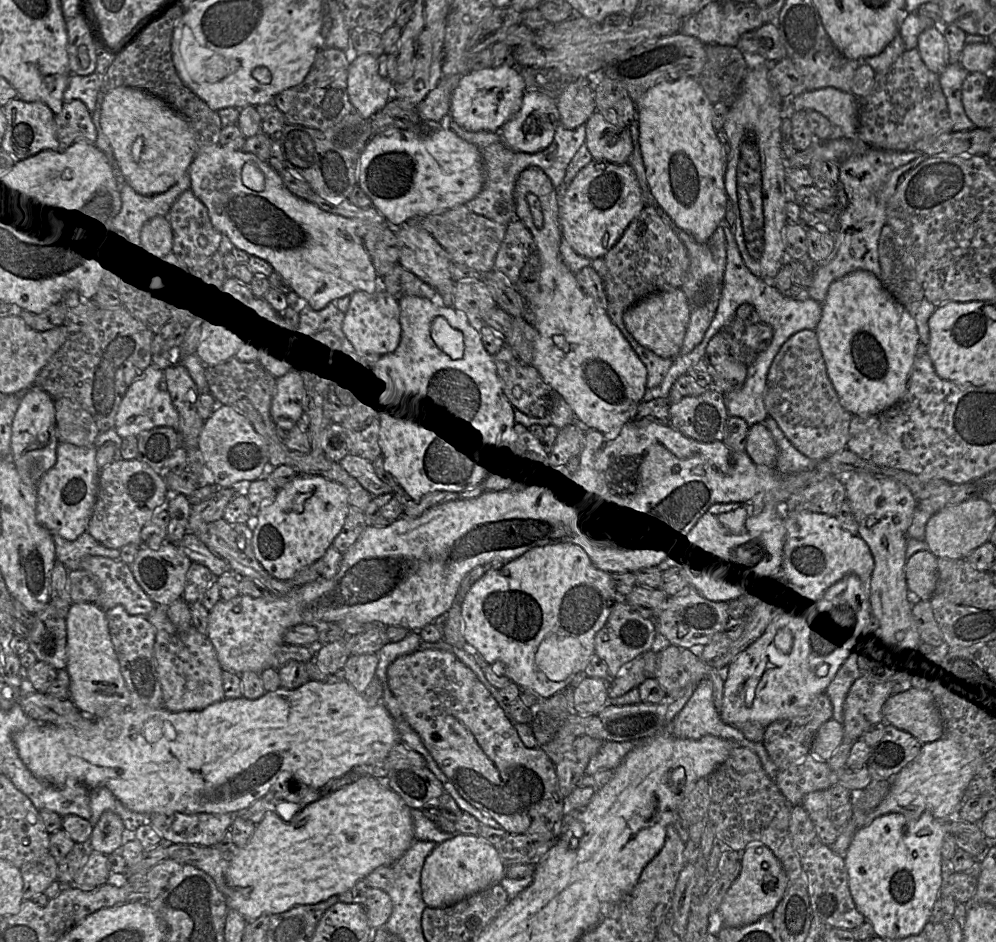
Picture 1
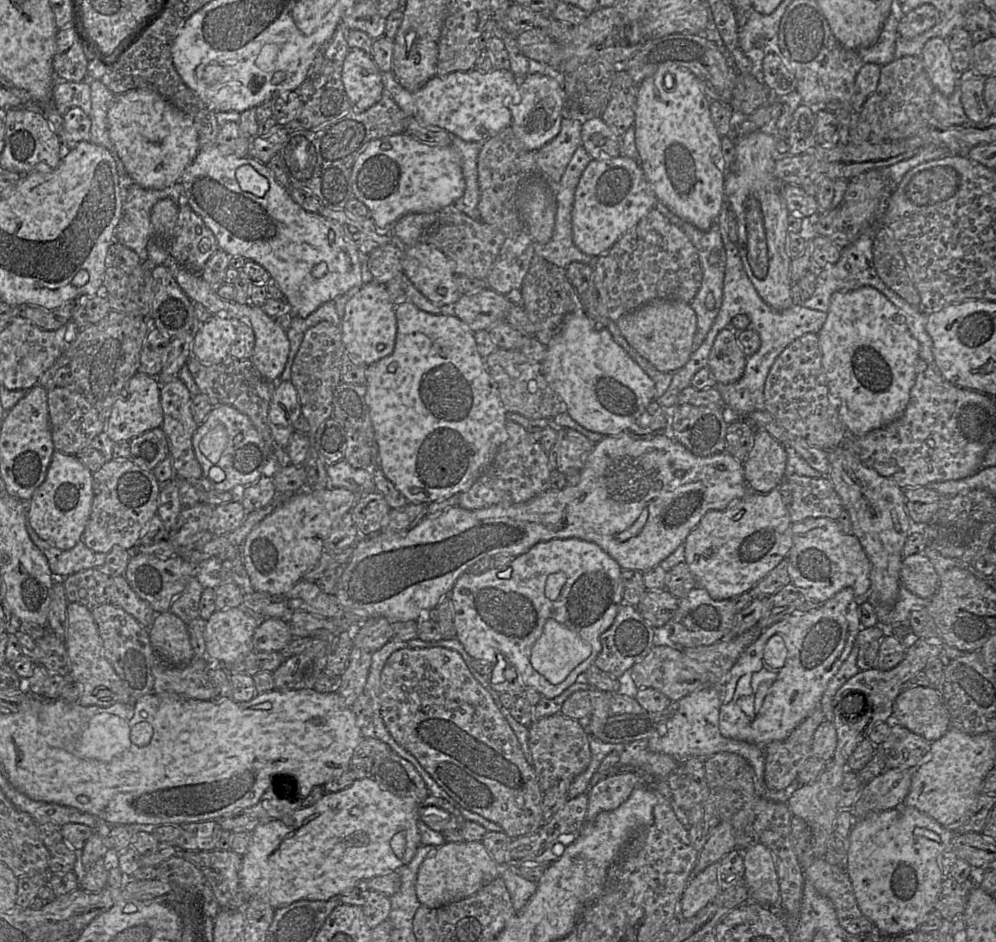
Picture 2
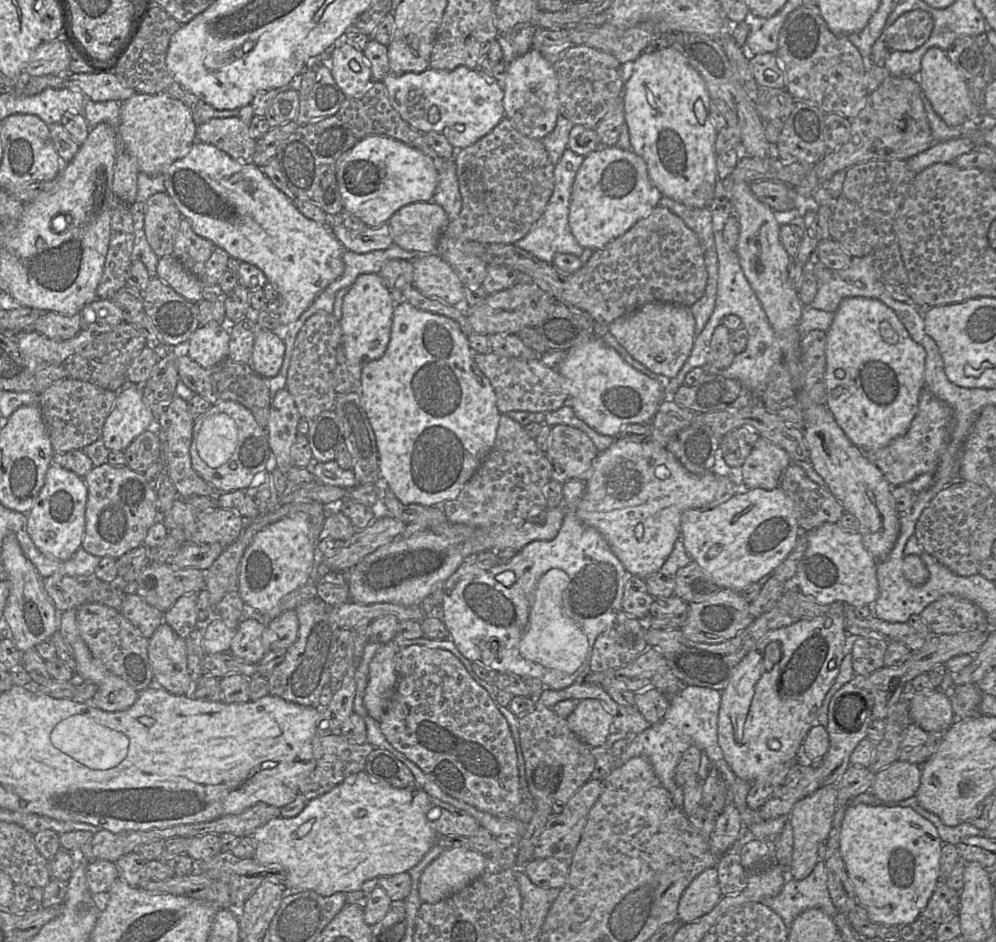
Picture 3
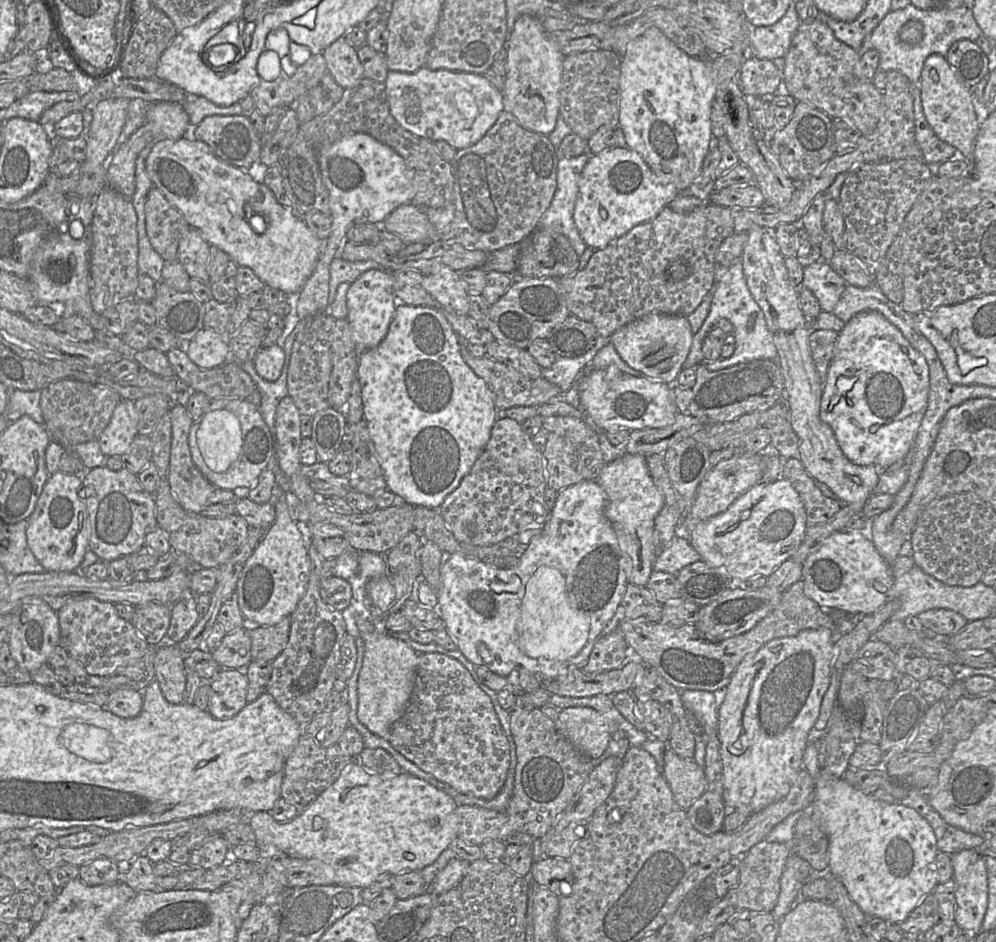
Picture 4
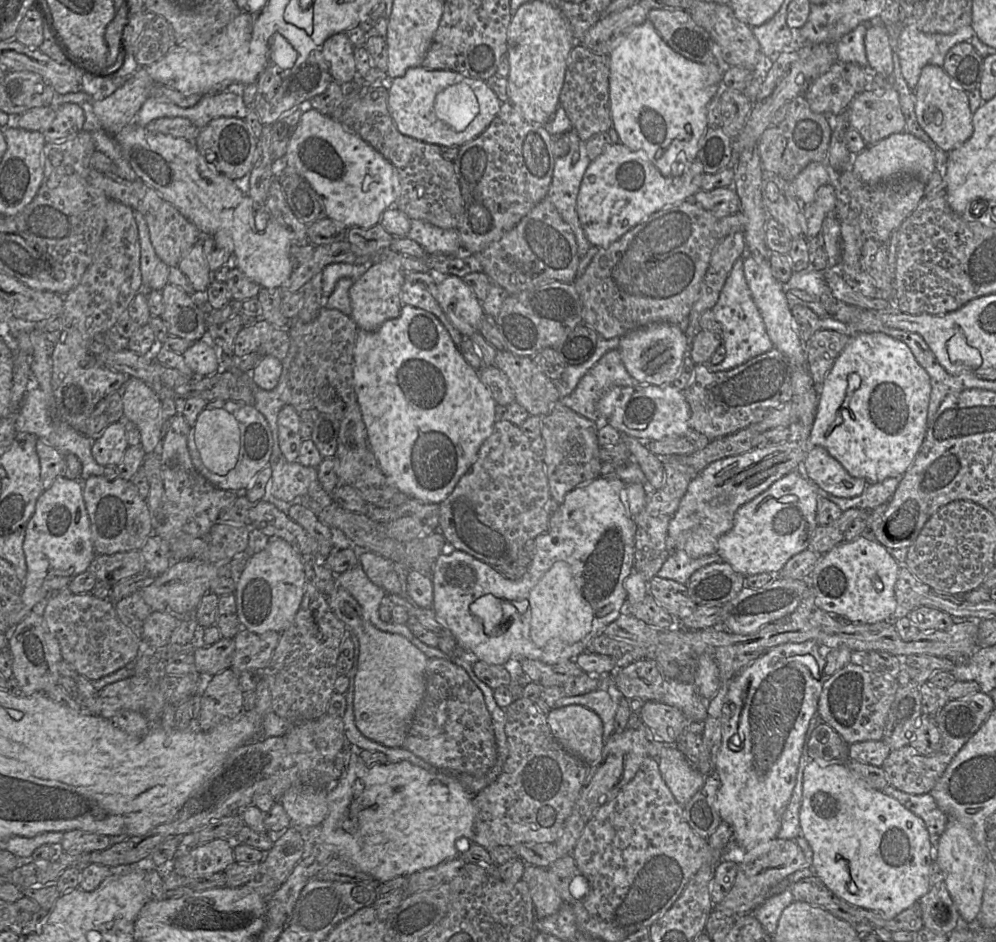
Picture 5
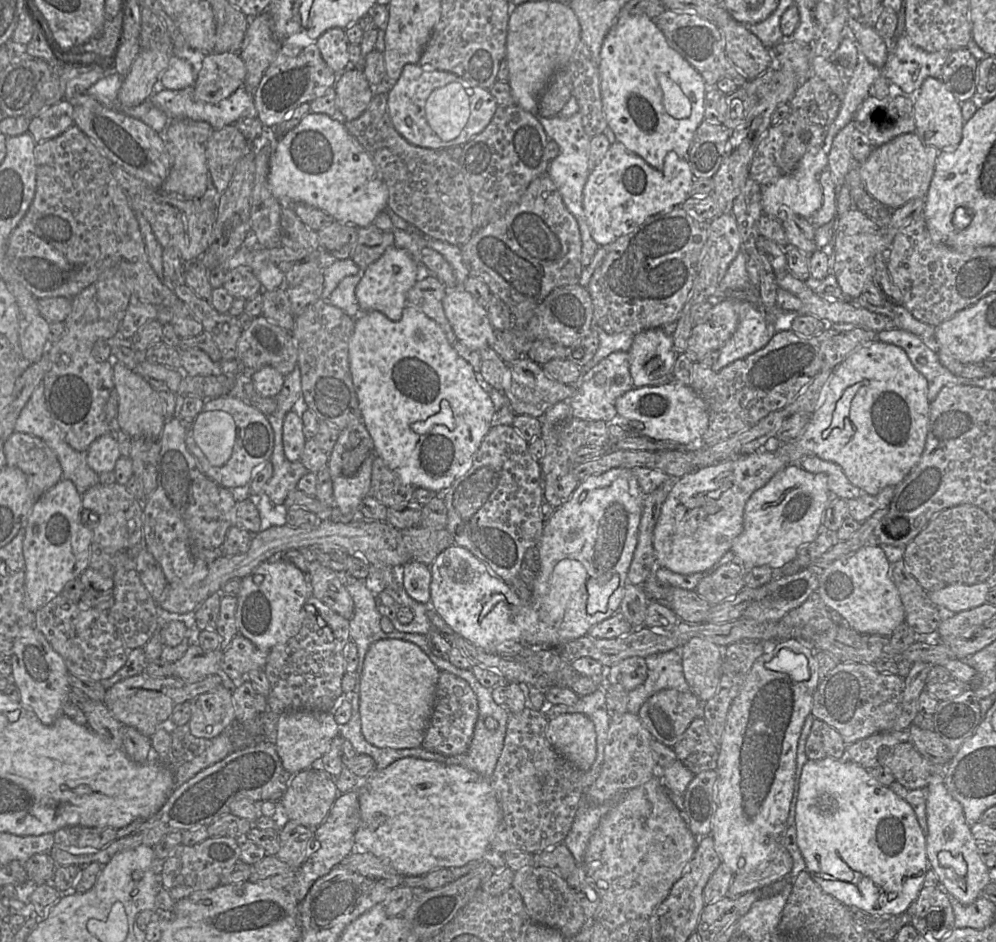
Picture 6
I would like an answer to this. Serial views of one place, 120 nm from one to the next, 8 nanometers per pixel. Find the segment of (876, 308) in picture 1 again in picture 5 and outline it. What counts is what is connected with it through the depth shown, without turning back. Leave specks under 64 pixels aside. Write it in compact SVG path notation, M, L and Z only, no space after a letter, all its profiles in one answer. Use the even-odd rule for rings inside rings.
M881 332L855 333L835 360L833 367L827 374L823 386L821 387L816 417L809 438L810 443L813 446L821 446L825 448L852 477L864 479L868 484L879 483L886 478L891 477L901 478L912 465L924 442L928 426L930 393L931 384L928 373L918 364L911 350L904 342Z

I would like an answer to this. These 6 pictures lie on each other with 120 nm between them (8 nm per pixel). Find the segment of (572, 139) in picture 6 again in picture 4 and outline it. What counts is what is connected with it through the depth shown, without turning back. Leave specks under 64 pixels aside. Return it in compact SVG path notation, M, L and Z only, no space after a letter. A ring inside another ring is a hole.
M588 152L557 161L556 190L552 201L543 213L538 228L564 235L580 257L587 245L574 223L574 206L578 195L579 178L589 159Z

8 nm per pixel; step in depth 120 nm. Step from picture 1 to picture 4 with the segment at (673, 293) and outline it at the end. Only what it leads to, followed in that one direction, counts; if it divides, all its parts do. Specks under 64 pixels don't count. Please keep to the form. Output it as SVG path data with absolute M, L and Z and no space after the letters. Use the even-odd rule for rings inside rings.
M651 313L619 328L610 338L617 353L629 367L640 371L643 377L651 381L669 384L677 380L678 375L684 368L693 337L694 333L691 330L687 316Z

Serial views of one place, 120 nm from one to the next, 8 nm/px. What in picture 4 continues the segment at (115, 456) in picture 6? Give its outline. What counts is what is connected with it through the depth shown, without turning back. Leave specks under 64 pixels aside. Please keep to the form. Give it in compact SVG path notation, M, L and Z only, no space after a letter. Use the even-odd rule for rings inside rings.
M122 399L98 440L102 453L107 456L122 455L138 435L138 414L134 401Z

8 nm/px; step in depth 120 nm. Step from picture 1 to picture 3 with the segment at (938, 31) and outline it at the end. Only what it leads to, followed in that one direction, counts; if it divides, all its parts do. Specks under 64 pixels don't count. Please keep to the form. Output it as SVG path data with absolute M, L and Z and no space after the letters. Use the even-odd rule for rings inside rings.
M938 47L930 48L922 58L921 71L917 76L917 80L933 110L948 126L958 127L969 120L971 99L968 82L950 61L946 51Z

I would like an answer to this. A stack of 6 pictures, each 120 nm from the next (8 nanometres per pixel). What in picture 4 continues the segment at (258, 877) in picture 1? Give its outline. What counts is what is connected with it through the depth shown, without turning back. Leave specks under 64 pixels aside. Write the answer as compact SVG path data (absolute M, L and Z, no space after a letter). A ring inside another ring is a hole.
M357 758L344 768L338 779L331 786L318 795L312 802L307 804L305 807L302 807L299 814L292 821L279 823L274 820L269 812L258 811L255 813L249 813L247 822L250 824L255 833L256 845L261 849L262 859L272 859L274 856L319 859L334 869L334 885L366 888L370 886L382 873L397 875L404 872L420 871L427 865L433 863L442 851L448 848L450 843L458 837L459 816L457 808L458 805L451 796L431 785L427 781L415 777L407 772L403 772L398 775L375 774L367 770Z

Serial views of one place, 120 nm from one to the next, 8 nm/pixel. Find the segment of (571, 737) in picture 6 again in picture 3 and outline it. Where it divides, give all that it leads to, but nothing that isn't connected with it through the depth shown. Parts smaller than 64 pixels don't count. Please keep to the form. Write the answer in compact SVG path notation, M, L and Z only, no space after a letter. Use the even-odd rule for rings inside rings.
M597 699L580 700L566 721L589 748L603 745L612 731L612 718Z

